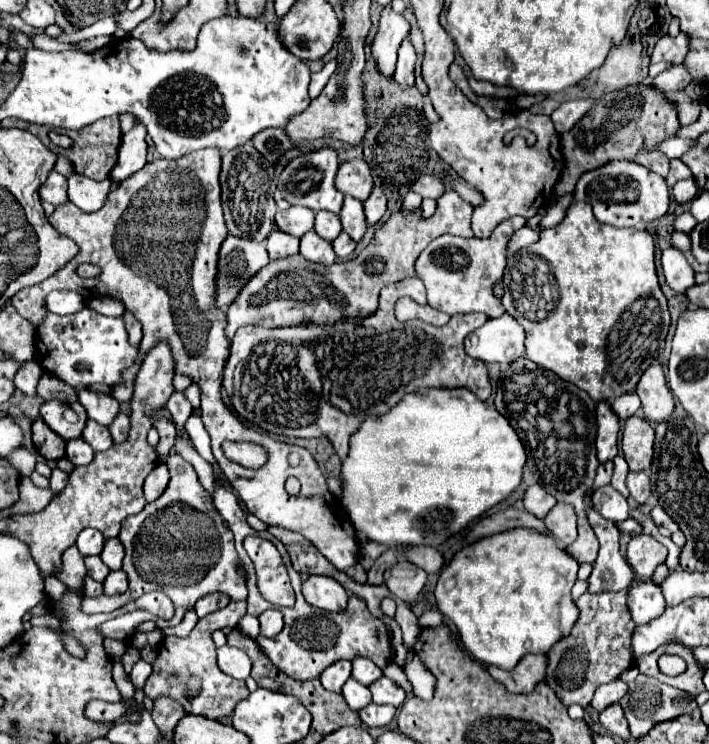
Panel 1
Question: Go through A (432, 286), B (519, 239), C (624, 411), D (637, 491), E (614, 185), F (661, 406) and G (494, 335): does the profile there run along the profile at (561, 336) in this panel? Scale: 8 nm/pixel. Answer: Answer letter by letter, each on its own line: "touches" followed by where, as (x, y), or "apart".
A: touches (504, 267)
B: touches (527, 245)
C: touches (622, 393)
D: apart
E: touches (605, 223)
F: touches (643, 373)
G: touches (521, 326)

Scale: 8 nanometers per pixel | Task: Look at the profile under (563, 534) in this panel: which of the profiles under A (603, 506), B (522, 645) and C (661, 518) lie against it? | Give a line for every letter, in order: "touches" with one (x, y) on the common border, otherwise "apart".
A: apart
B: touches (557, 541)
C: apart

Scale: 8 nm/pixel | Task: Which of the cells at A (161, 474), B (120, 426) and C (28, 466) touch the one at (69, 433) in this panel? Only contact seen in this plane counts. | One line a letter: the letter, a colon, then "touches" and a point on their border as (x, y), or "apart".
A: apart
B: apart
C: apart

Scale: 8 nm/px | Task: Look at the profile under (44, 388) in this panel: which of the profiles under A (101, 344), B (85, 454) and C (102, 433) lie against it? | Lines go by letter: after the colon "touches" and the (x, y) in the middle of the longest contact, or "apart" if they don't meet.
A: touches (62, 380)
B: apart
C: apart

